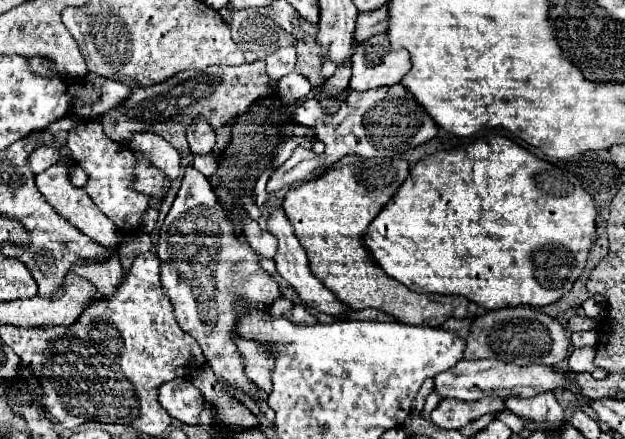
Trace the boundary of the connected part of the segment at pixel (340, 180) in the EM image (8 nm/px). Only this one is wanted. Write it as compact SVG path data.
M346 155L320 177L290 189L282 207L308 255L314 277L344 305L354 311L368 307L380 309L406 325L440 327L450 317L464 319L468 315L468 299L458 295L442 295L440 299L440 295L410 291L392 277L386 277L364 245L368 225L394 197L408 173L410 165L404 159L362 159L358 155Z

